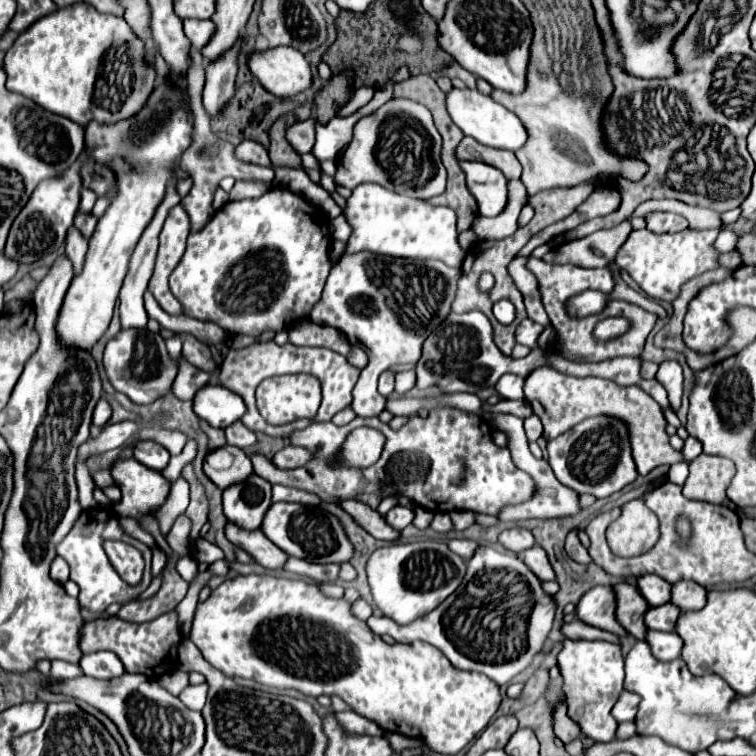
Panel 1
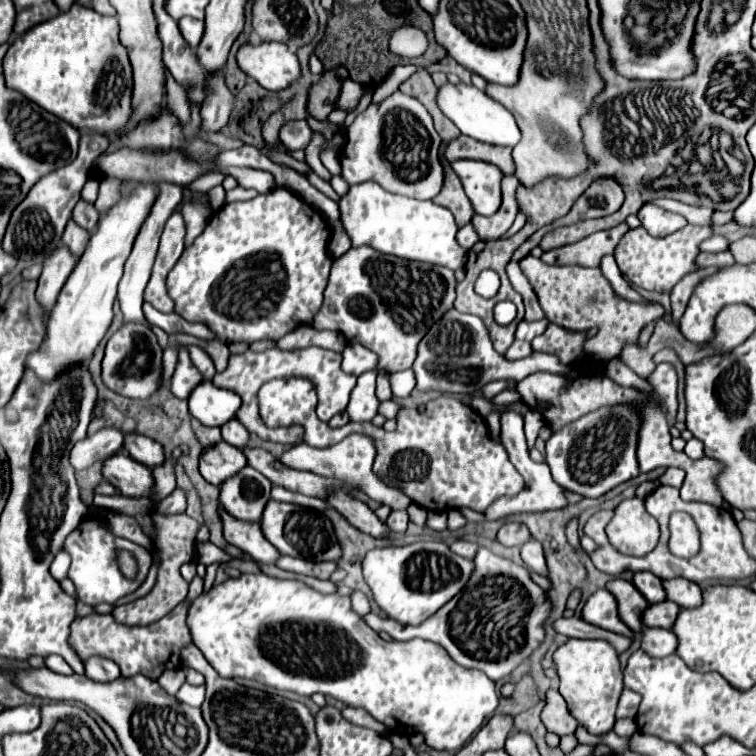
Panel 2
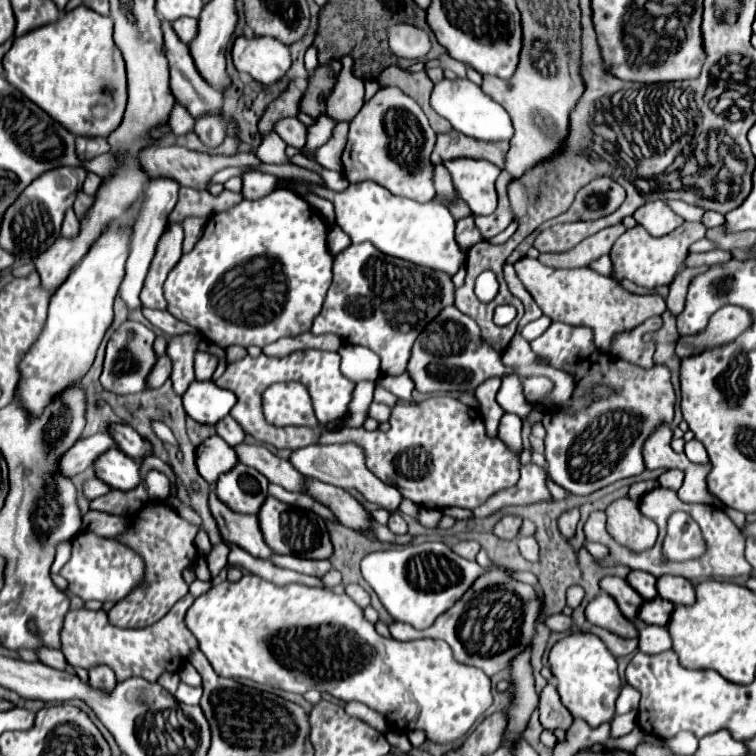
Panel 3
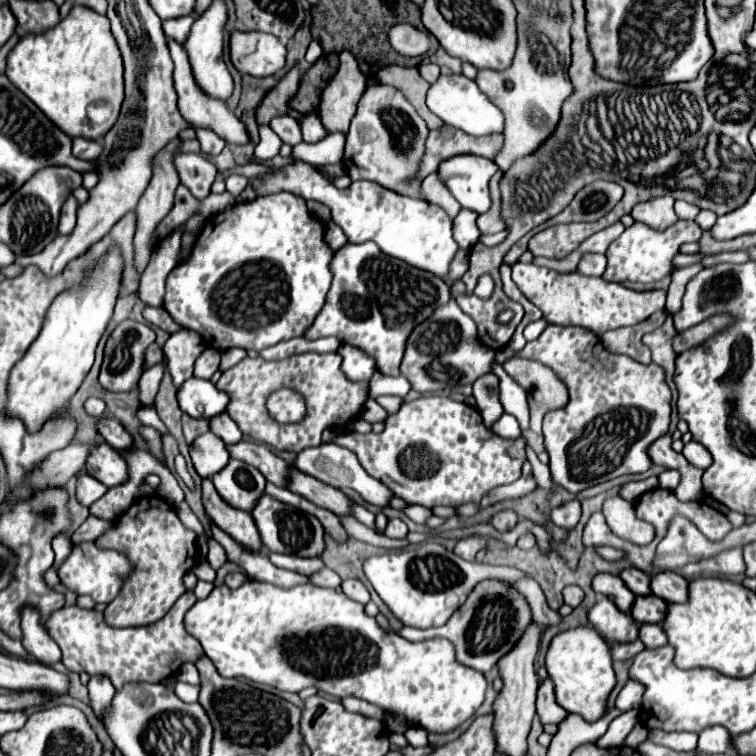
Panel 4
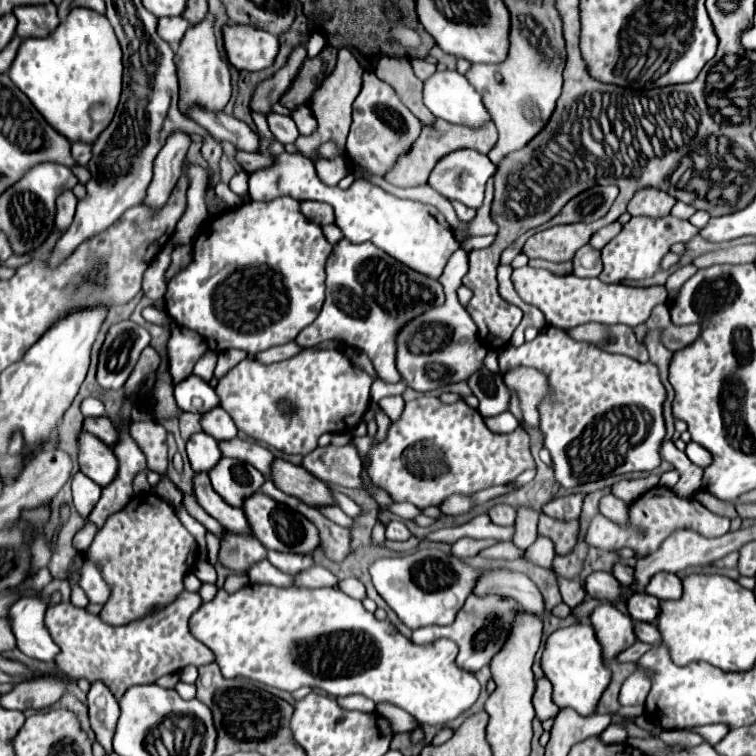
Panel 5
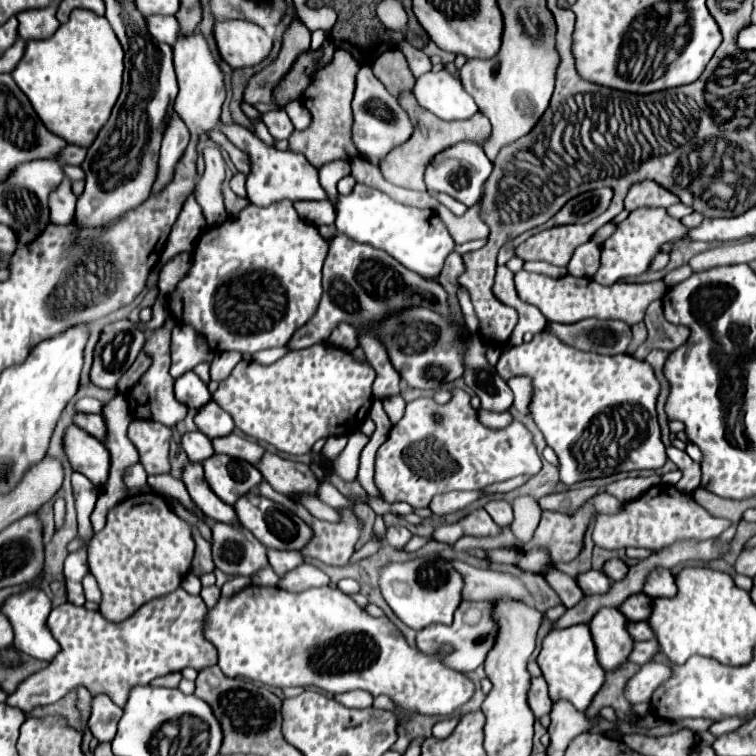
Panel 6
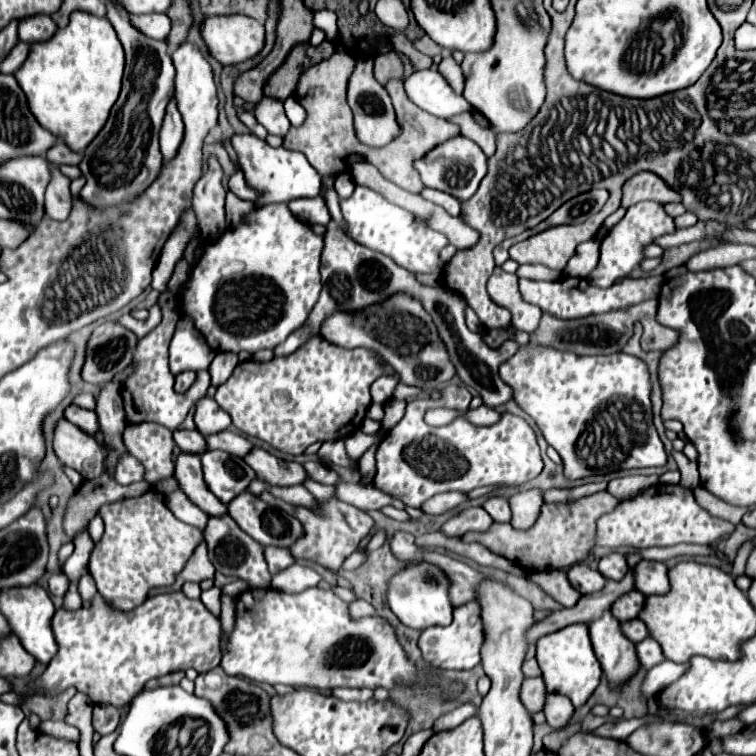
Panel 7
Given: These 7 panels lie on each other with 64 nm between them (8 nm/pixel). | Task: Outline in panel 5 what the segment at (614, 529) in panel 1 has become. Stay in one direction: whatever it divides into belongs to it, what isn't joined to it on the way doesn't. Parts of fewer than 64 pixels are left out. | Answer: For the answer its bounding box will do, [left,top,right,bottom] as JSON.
[599,494,629,526]

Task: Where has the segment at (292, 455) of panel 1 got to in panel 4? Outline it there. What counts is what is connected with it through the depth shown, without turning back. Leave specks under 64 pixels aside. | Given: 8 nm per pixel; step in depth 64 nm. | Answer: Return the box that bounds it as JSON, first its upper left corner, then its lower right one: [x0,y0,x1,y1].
[294,444,394,508]

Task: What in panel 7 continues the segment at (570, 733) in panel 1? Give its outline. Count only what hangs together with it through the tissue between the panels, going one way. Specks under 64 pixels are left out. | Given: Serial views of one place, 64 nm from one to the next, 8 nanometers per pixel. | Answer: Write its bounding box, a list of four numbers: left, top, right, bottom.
[522,678,546,714]

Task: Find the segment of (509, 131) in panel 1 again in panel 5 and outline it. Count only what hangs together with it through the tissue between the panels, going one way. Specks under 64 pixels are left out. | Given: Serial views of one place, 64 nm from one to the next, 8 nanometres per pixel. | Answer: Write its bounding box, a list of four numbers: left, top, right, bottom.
[424,70,492,128]

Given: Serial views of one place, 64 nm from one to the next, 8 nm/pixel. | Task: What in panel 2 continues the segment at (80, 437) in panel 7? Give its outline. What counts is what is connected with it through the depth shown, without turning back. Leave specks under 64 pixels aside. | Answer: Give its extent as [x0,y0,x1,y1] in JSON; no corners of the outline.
[104,452,154,498]

